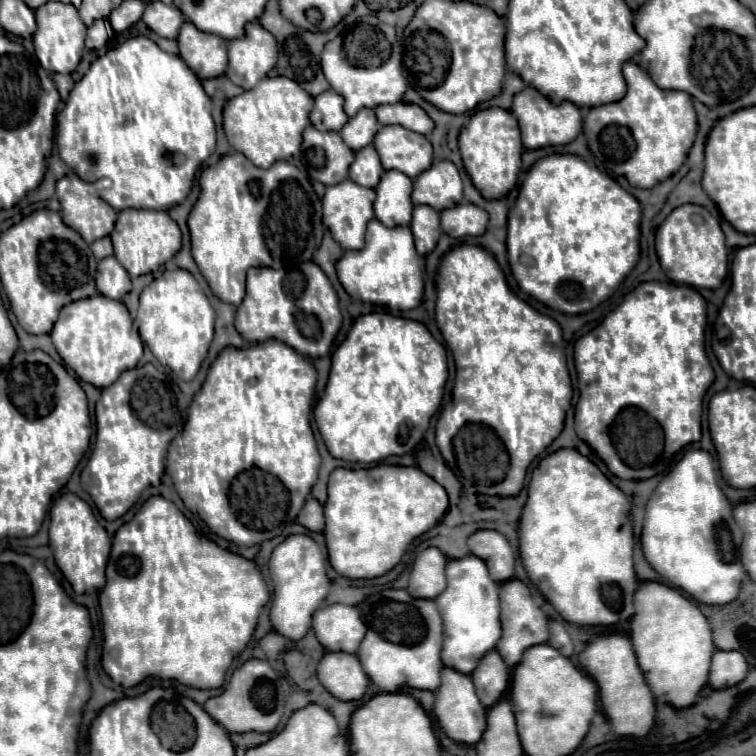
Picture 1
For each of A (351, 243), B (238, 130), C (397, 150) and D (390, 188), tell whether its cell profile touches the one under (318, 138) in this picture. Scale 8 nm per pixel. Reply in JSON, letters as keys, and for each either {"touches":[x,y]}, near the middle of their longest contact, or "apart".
{"A":{"touches":[337,183]},"B":{"touches":[301,140]},"C":"apart","D":"apart"}

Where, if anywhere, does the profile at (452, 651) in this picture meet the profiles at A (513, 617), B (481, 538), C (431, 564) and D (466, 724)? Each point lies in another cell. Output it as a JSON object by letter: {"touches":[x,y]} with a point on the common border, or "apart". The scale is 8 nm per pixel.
{"A":{"touches":[499,615]},"B":{"touches":[486,567]},"C":{"touches":[445,581]},"D":{"touches":[456,669]}}

